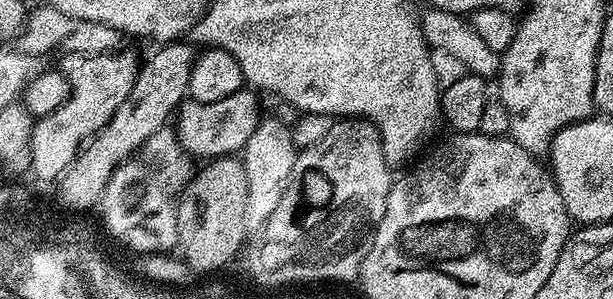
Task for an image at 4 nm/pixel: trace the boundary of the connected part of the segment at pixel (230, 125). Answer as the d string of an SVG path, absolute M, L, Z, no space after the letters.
M241 89L238 93L230 93L230 97L222 97L222 101L181 103L174 115L174 130L181 148L187 154L189 151L197 155L200 161L232 157L243 152L250 133L254 133L262 118L260 103L256 98L255 90Z

